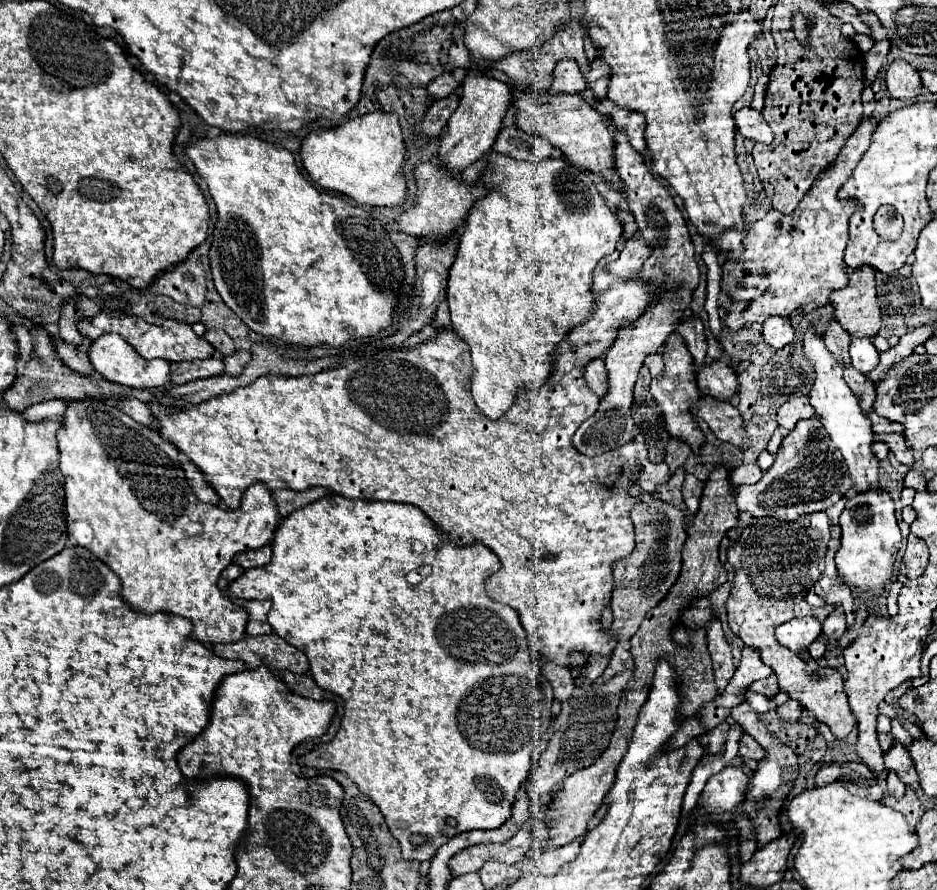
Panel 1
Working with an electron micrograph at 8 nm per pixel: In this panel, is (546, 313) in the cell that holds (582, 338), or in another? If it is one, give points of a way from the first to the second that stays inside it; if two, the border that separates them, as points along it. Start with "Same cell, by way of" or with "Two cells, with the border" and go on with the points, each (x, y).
Two cells, with the border (555, 353), (557, 353), (557, 347), (560, 345), (560, 342), (567, 338), (567, 335), (573, 329), (577, 329), (578, 326), (589, 321), (593, 312)

